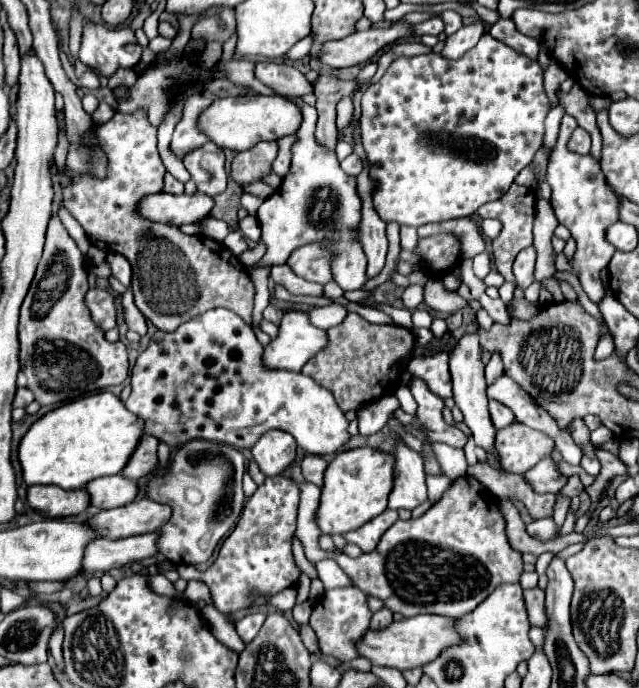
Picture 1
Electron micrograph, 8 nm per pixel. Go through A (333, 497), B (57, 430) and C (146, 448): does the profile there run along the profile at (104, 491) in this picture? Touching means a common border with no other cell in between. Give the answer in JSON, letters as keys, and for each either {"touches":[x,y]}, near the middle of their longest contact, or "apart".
{"A":"apart","B":{"touches":[102,476]},"C":{"touches":[128,476]}}

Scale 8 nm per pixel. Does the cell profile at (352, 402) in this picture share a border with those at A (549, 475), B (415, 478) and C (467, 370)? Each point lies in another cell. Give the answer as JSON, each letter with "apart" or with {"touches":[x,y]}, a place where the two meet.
{"A":"apart","B":"apart","C":"apart"}

